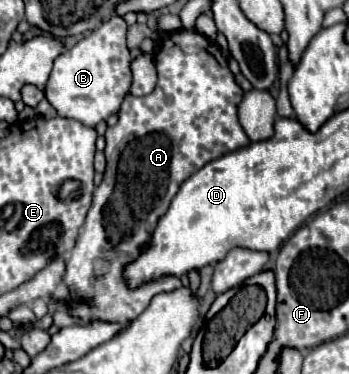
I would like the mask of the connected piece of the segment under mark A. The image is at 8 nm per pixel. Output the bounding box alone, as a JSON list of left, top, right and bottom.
[65,29,249,323]

